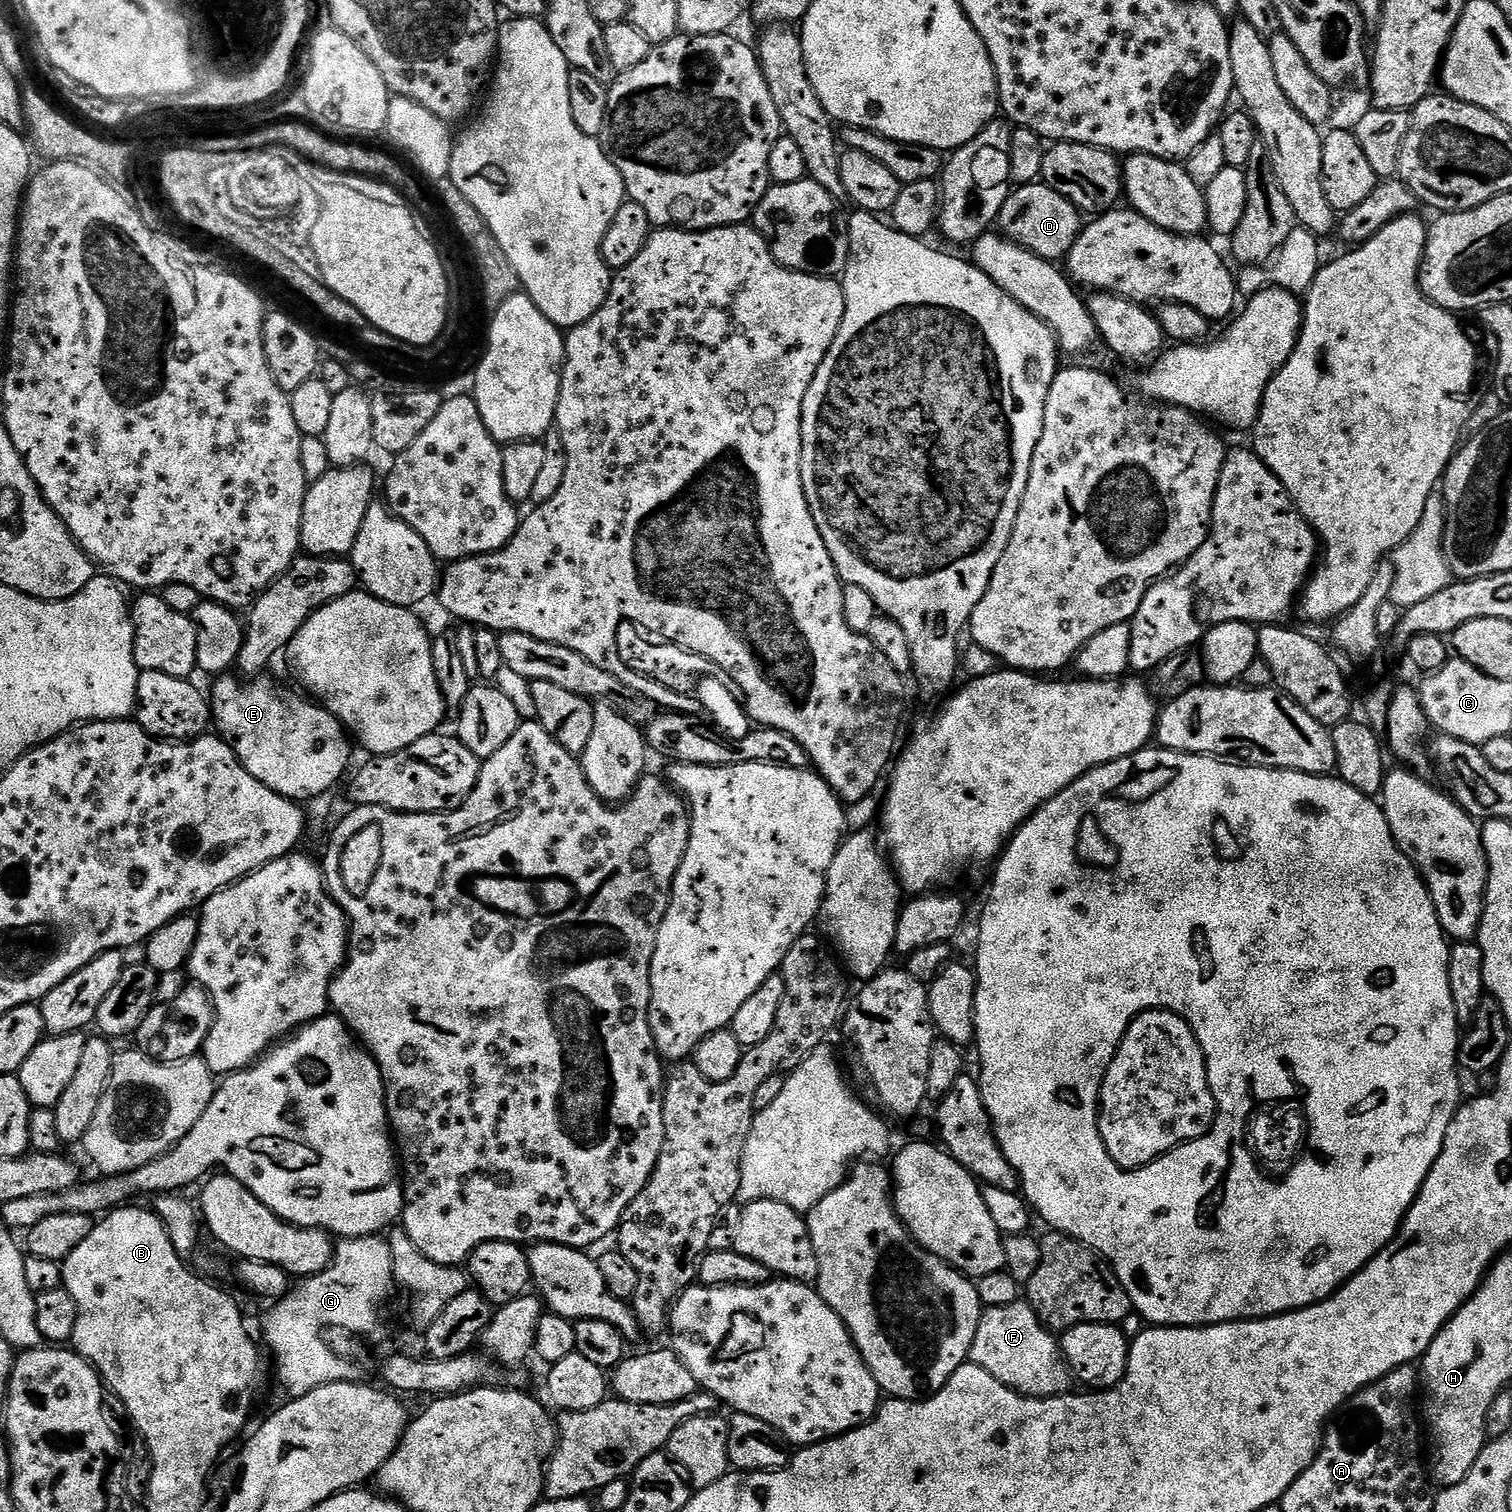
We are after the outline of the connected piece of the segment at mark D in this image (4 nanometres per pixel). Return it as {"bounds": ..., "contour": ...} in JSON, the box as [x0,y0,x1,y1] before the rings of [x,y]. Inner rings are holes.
{"bounds":[998,184,1082,262],"contour":[[[1021,184],[1009,191],[1000,211],[998,228],[1007,240],[1038,254],[1038,258],[1060,262],[1067,257],[1068,251],[1080,236],[1082,213],[1074,206],[1074,202],[1062,198],[1062,194],[1058,194],[1058,190],[1054,190],[1049,184]]]}

